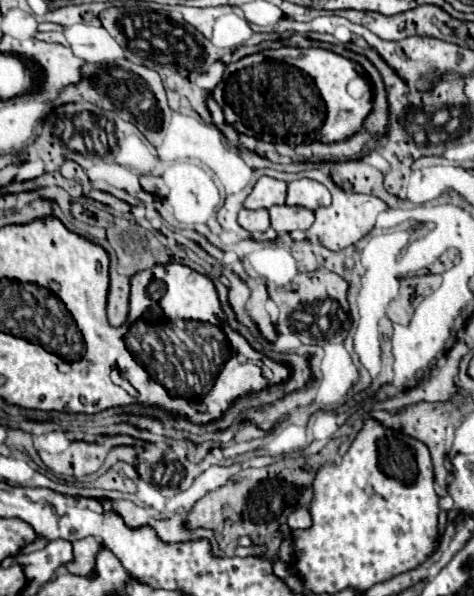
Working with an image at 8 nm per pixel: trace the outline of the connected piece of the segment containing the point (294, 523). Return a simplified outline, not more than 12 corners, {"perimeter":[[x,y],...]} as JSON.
{"perimeter":[[298,508],[288,518],[290,534],[312,526],[308,510]]}

